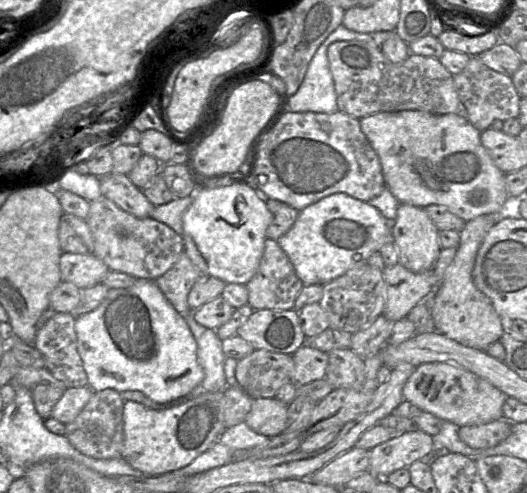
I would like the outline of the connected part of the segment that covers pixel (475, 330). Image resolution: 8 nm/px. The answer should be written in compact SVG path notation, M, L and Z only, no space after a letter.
M505 208L502 213L485 214L466 222L460 231L460 243L456 256L446 269L431 310L437 332L464 346L481 351L485 351L490 344L500 340L506 331L506 320L499 316L489 297L474 284L473 269L477 252L486 234L506 216L510 216L510 208Z

